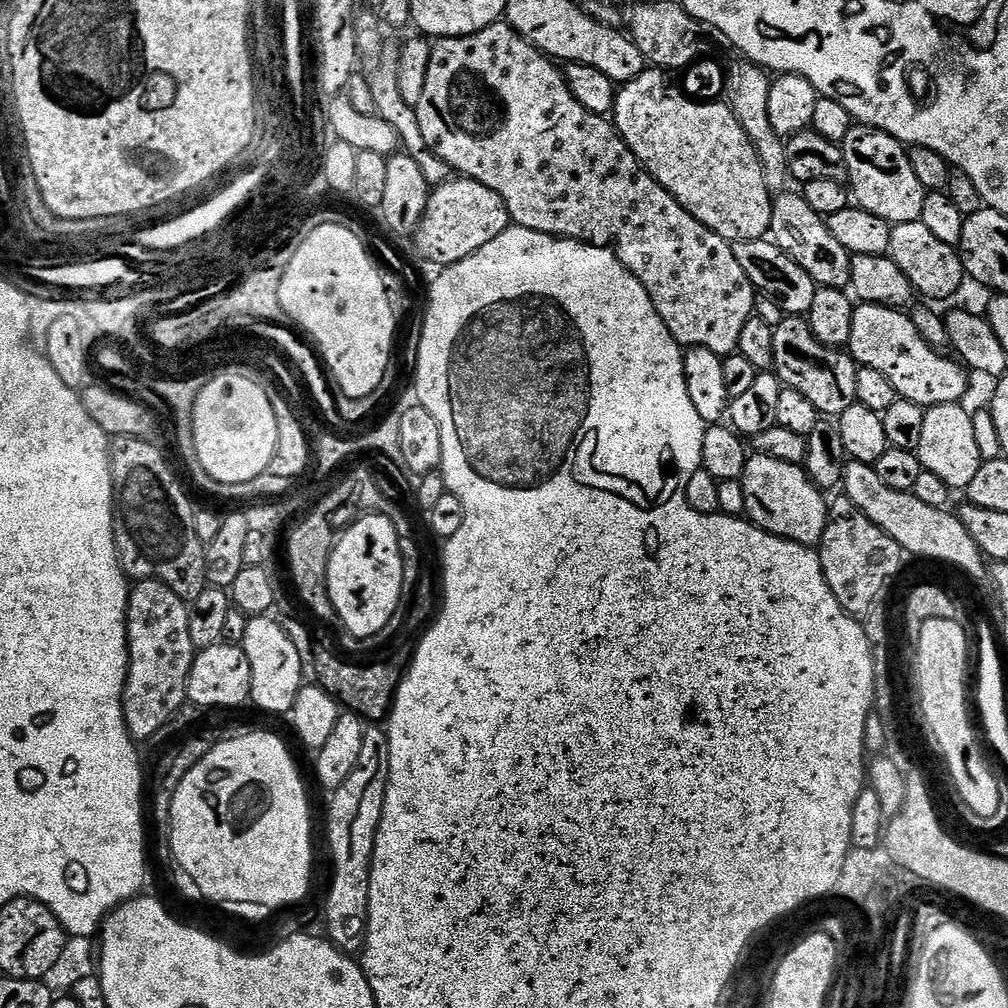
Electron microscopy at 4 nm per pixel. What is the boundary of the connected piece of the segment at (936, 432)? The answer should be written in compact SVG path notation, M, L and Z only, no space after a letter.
M963 403L936 404L925 411L922 422L922 442L918 458L925 472L938 474L938 478L942 478L942 482L946 482L946 486L953 490L967 490L982 463L978 442L974 442L972 412L964 407Z

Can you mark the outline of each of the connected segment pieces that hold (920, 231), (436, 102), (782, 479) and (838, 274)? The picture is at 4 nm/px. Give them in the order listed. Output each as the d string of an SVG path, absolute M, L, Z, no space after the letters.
M919 220L897 224L890 234L890 246L887 255L892 257L892 261L906 274L906 278L911 282L913 289L925 296L925 301L948 300L966 281L964 264L960 260L960 253L955 247L946 242L941 242L939 238L934 238L930 230Z
M497 22L478 30L469 36L446 36L437 39L432 44L430 54L430 70L426 70L426 87L422 90L422 98L414 105L418 114L418 126L422 126L422 138L426 138L426 146L442 162L450 165L453 173L461 177L482 182L482 186L490 186L494 194L506 202L508 219L517 228L534 230L542 234L559 236L565 240L578 240L581 244L593 244L599 248L614 249L617 258L642 282L646 294L650 294L650 302L654 302L654 310L658 310L658 318L666 322L666 330L677 340L680 347L705 348L722 358L733 355L740 347L742 329L746 322L757 311L756 300L758 293L756 287L746 278L746 270L738 263L732 244L723 240L718 233L710 230L698 218L694 218L674 199L669 192L656 179L640 165L639 158L628 149L628 143L616 131L616 125L611 119L594 114L586 110L572 93L572 85L565 73L560 72L561 65L550 56L537 50L526 38L519 36L506 22Z
M749 455L744 474L739 479L746 494L746 516L764 532L790 542L809 546L819 545L828 521L829 501L817 488L803 467L790 462L778 462L778 458Z
M785 190L773 199L772 227L770 236L774 243L783 250L806 274L810 274L813 282L821 288L843 288L850 285L850 266L852 256L830 234L828 222L806 203L806 198L799 191Z

